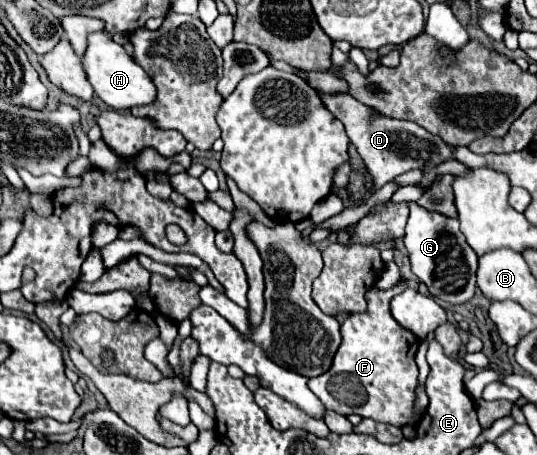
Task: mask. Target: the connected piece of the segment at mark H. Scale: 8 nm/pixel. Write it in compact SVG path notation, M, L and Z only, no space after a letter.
M93 32L87 36L87 50L81 56L83 70L91 82L95 94L113 110L129 110L133 106L149 104L155 100L155 86L143 68L137 68L135 60L125 52L123 46L111 40L107 32Z

